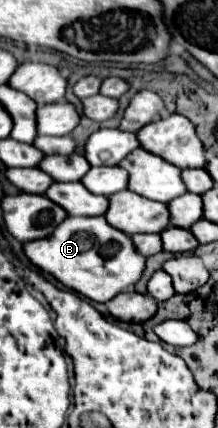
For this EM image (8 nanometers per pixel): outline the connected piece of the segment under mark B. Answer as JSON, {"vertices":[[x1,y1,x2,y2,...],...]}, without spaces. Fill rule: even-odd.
{"vertices":[[66,217,54,229,54,233,50,237,24,243,24,253,32,261,32,265,36,265,40,271,50,273,64,287,68,287,92,301,98,301,98,303,106,303,114,295,118,295,122,289,132,287,140,279,140,275,146,267,146,257,142,257,142,255,138,255,138,251,134,251,132,239,126,233,110,227,106,223,106,219,102,219,102,217]]}

